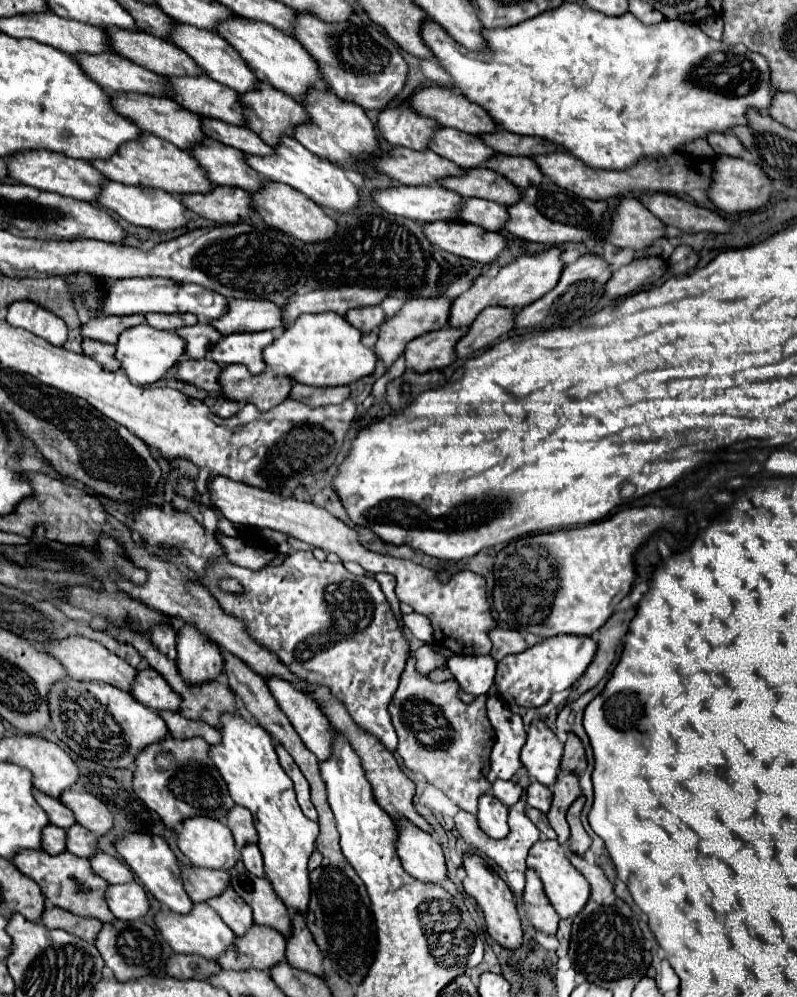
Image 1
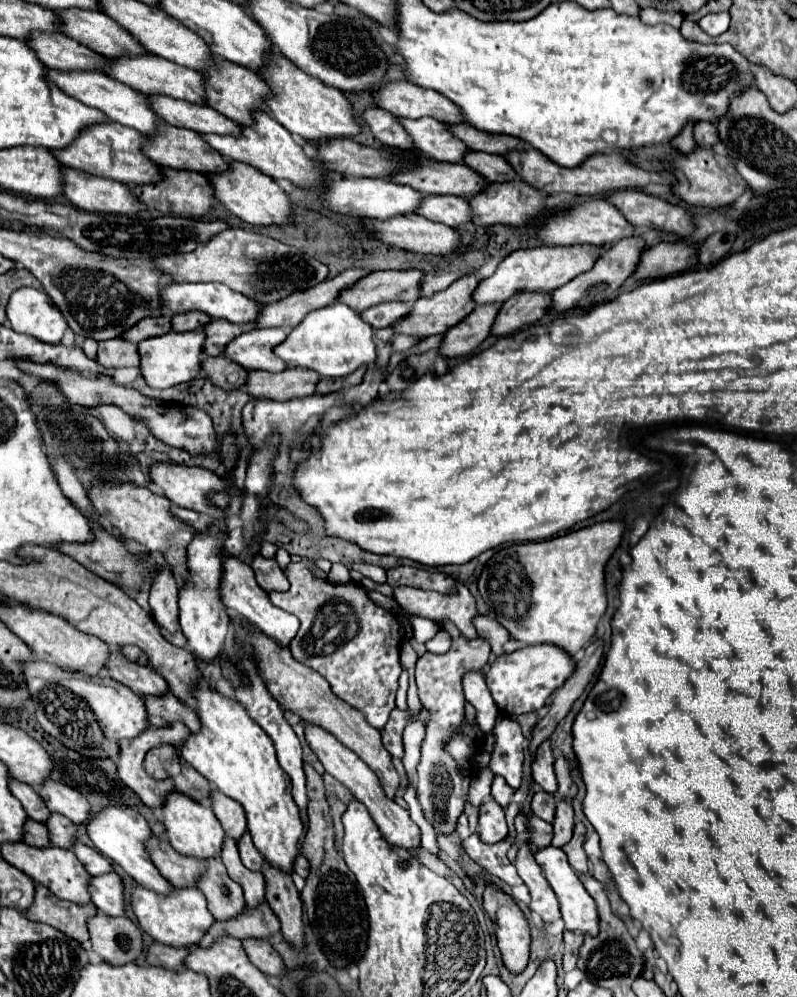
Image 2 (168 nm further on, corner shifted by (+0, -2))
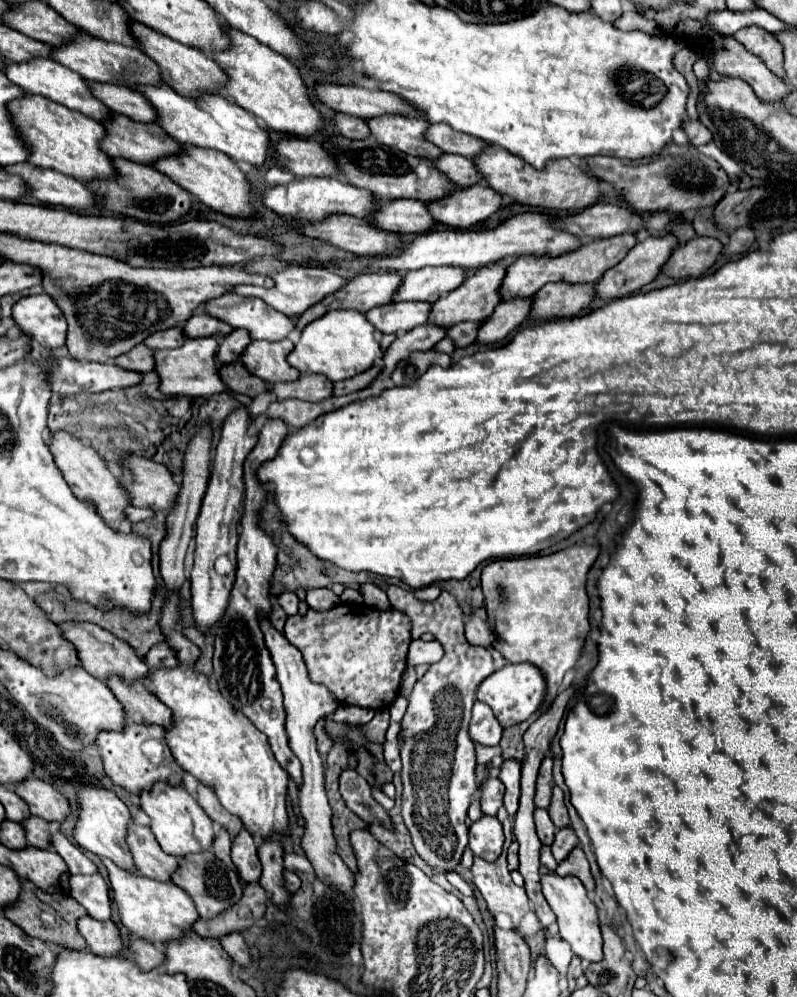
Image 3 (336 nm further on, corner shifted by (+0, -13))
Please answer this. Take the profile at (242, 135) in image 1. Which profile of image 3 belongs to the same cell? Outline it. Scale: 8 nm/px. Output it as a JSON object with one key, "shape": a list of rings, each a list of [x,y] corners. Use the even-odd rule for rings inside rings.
{"shape":[[[88,84],[94,88],[94,96],[102,100],[110,110],[130,116],[136,122],[158,122],[158,112],[150,106],[146,96],[130,88],[116,88],[114,84]]]}

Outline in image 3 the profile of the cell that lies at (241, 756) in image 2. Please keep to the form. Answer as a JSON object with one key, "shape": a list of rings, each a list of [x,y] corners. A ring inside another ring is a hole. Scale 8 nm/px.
{"shape":[[[178,668],[152,670],[146,686],[174,712],[174,726],[166,730],[166,742],[172,750],[174,760],[198,782],[210,786],[216,792],[220,804],[228,812],[238,816],[250,834],[260,834],[262,840],[268,840],[274,834],[290,834],[286,810],[288,772],[282,770],[282,766],[274,758],[266,736],[258,728],[254,728],[254,724],[246,716],[242,716],[242,712],[238,712],[218,690],[212,690],[208,686],[208,678],[196,670],[178,670]]]}

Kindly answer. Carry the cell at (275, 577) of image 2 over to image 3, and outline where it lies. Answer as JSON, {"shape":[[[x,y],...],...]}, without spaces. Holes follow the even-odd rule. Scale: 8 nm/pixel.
{"shape":[[[282,592],[282,594],[278,594],[276,600],[284,608],[286,614],[296,614],[298,612],[298,596],[294,592]]]}

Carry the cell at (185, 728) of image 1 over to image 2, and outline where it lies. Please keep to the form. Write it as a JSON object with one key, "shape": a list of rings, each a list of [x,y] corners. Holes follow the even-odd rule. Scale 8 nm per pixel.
{"shape":[[[170,691],[164,695],[140,695],[144,705],[146,705],[146,713],[148,713],[148,723],[154,727],[160,725],[170,725],[174,721],[182,721],[192,733],[196,733],[196,729],[200,727],[198,715],[192,707],[184,705],[180,699],[176,699]]]}

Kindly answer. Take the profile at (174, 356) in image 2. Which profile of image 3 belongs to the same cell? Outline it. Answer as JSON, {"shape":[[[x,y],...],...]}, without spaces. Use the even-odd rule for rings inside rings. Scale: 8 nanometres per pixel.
{"shape":[[[194,338],[194,340],[186,340],[186,344],[180,348],[154,352],[156,372],[160,376],[160,392],[168,396],[174,396],[174,394],[210,396],[226,390],[226,386],[218,376],[218,368],[214,360],[216,350],[218,350],[218,338]]]}

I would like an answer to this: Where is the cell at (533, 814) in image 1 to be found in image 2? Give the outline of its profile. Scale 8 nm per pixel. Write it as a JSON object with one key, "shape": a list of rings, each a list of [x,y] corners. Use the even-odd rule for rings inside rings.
{"shape":[[[522,813],[515,817],[515,843],[522,843],[522,841],[532,841],[532,845],[536,845],[538,849],[542,849],[542,847],[548,847],[548,845],[550,845],[550,841],[552,841],[552,825],[532,815],[532,817],[530,817],[532,831],[528,831],[528,829],[526,829],[526,823],[524,823],[524,819],[526,819],[526,817],[524,817]]]}

